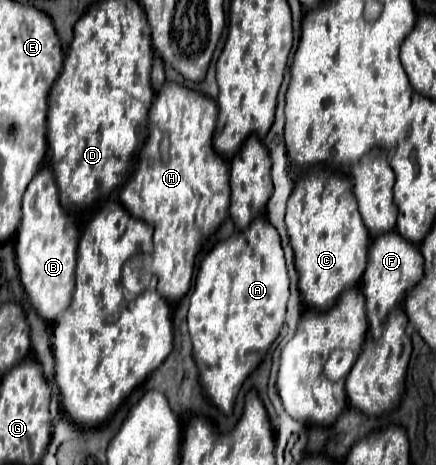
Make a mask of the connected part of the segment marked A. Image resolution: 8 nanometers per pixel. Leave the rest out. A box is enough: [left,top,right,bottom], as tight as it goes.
[188,214,288,412]

